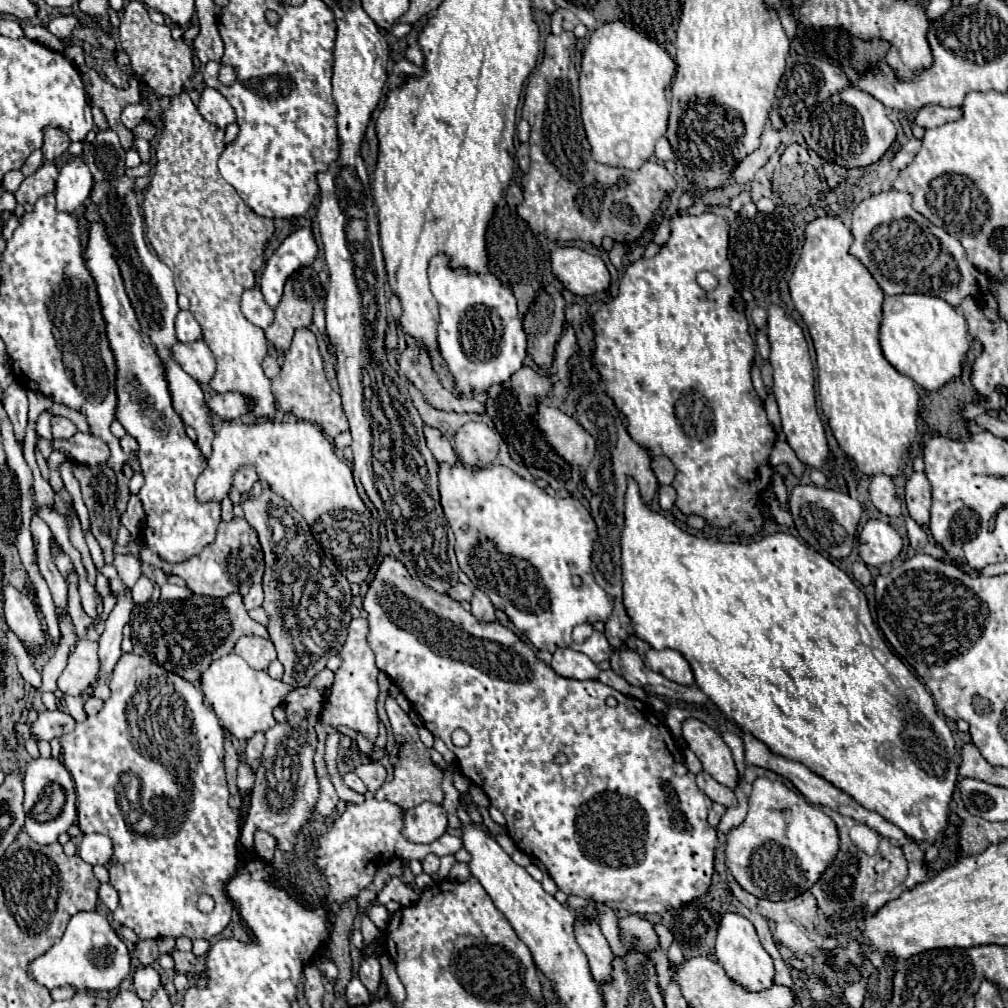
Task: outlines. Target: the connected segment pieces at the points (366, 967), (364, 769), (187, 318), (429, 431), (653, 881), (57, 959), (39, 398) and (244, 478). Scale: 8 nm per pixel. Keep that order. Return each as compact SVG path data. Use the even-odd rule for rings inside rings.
M368 956L362 960L360 964L360 972L358 972L362 984L368 988L370 994L376 994L378 986L382 982L381 965L378 964L378 960L374 956Z
M366 762L366 764L360 764L356 768L356 774L360 776L360 780L366 784L366 788L370 792L376 792L384 780L386 780L386 768L378 762Z
M180 310L176 318L176 336L180 342L196 342L202 338L202 330L188 310Z
M424 426L424 436L426 436L426 444L432 450L434 458L438 462L446 462L446 464L456 464L458 456L452 448L452 444L442 436L442 432L438 428L432 426Z
M384 558L380 564L374 580L370 582L368 594L364 596L364 610L368 612L368 642L376 654L376 666L390 676L390 680L404 692L412 708L422 716L424 726L438 738L444 740L444 744L456 754L456 766L460 774L464 774L472 784L480 786L486 796L490 798L492 806L498 808L506 816L506 828L514 844L526 852L528 856L540 860L548 874L554 878L558 890L564 894L576 894L588 900L594 900L598 904L606 904L616 912L626 912L626 914L656 914L666 908L680 908L682 904L688 904L702 894L708 892L712 874L714 874L714 850L718 844L716 828L712 828L706 820L708 808L712 806L712 800L696 786L694 774L688 772L684 766L684 754L674 736L666 726L662 726L652 710L648 706L632 696L624 696L618 690L602 684L600 680L570 680L558 676L550 666L546 666L542 660L536 658L536 654L508 628L504 628L498 622L480 622L476 620L470 612L466 612L456 600L452 600L446 594L440 594L426 586L418 576L410 576L408 570L404 568L402 562ZM614 696L618 700L616 708L606 706L606 698ZM456 728L462 728L470 736L470 744L466 748L456 748L452 744L452 732ZM558 754L566 754L568 762L566 764L556 764L554 758ZM514 812L520 812L522 818L516 820Z
M78 912L70 918L68 928L58 944L28 964L28 974L48 990L72 986L76 992L110 992L130 974L130 954L126 944L112 930L108 920L98 912ZM108 948L108 956L106 956Z
M28 392L28 400L30 400L30 410L28 410L28 418L32 422L36 422L36 418L40 416L40 412L48 410L50 408L50 398L40 394L40 392Z
M242 466L240 470L236 470L234 480L232 480L232 486L234 486L240 494L246 494L256 480L258 480L256 470L252 470L252 466Z

